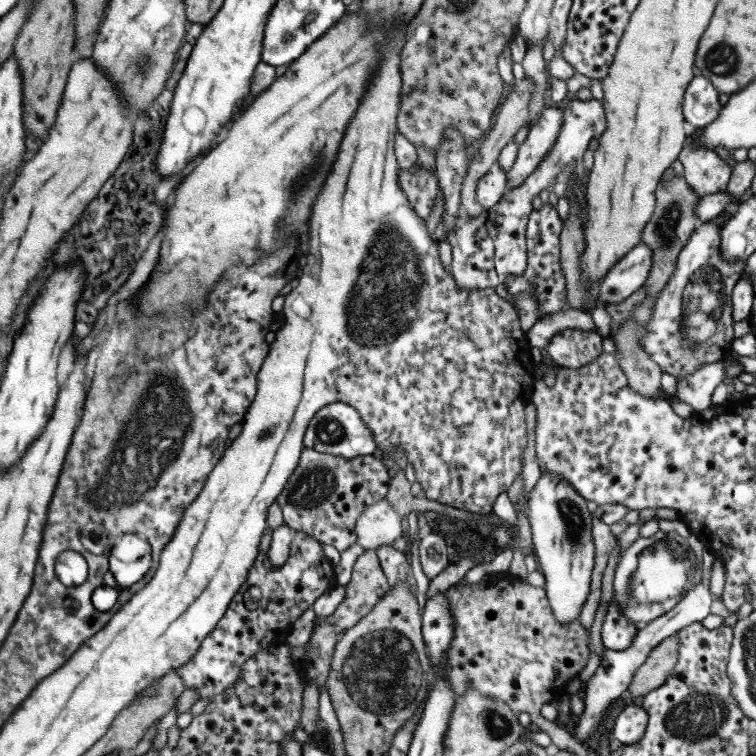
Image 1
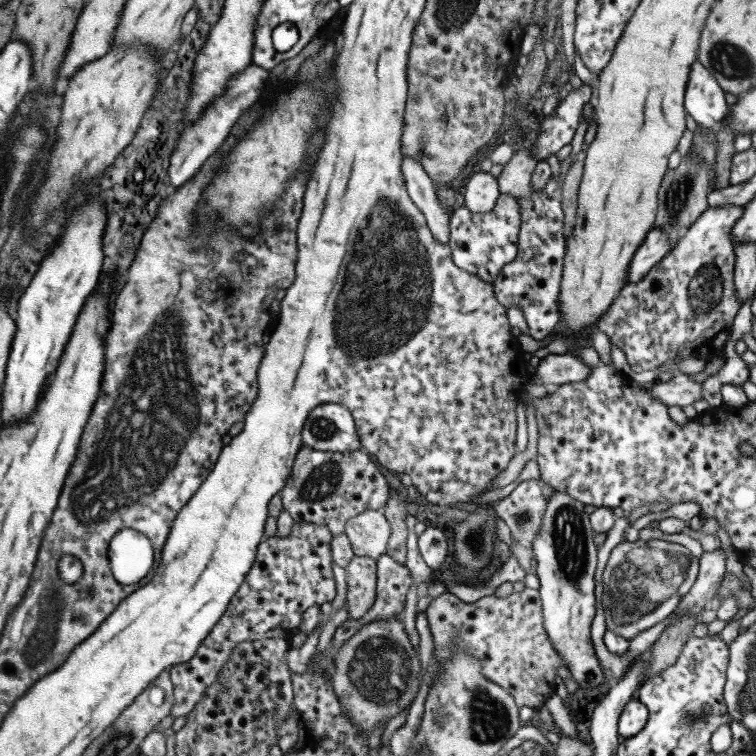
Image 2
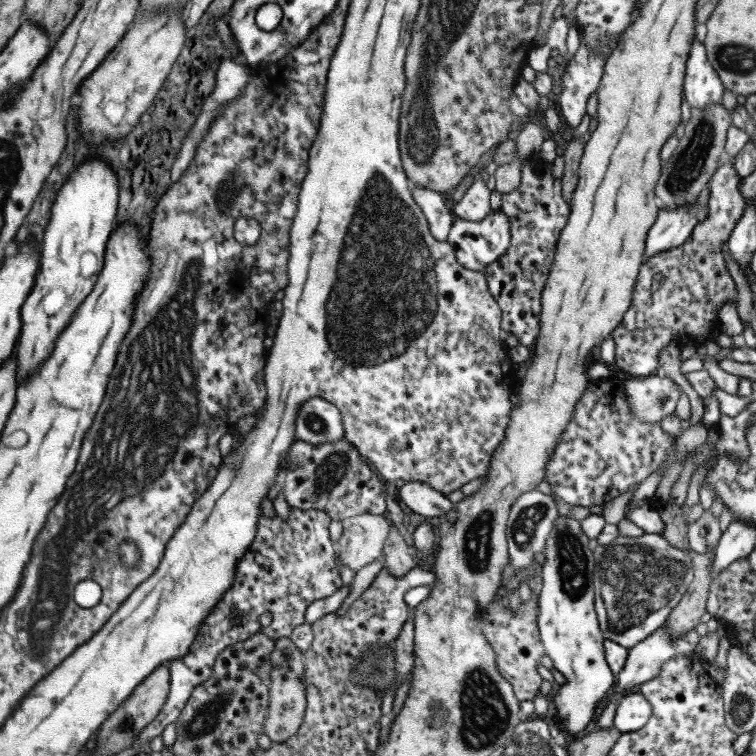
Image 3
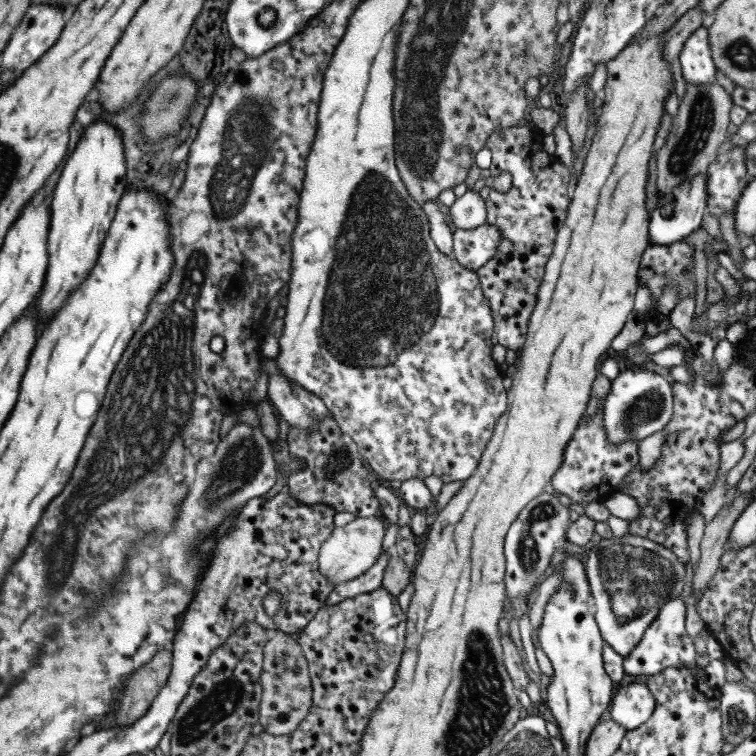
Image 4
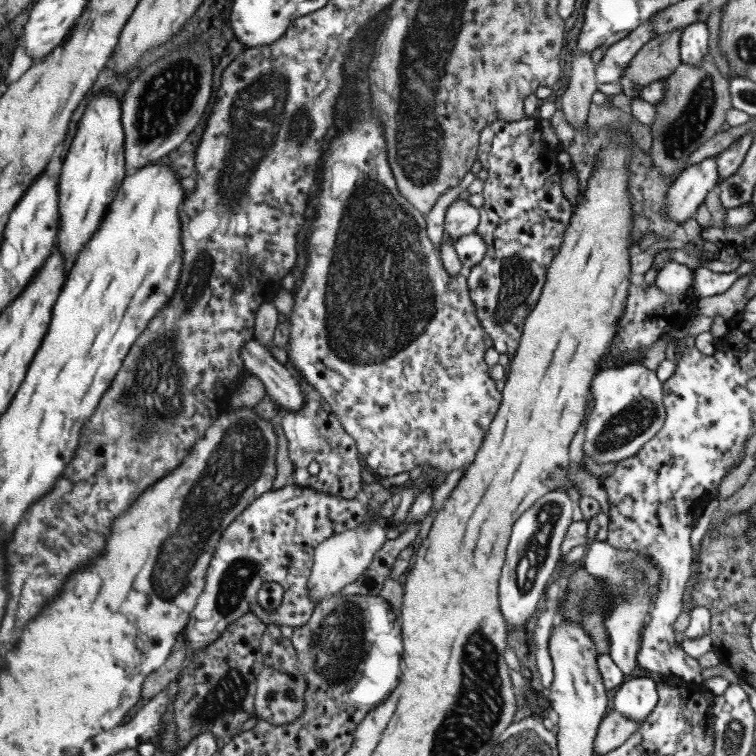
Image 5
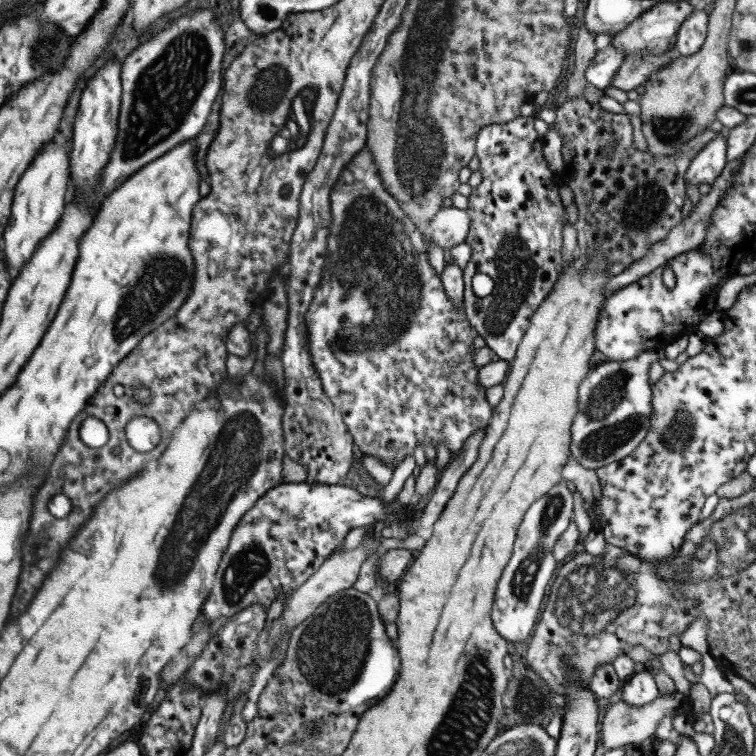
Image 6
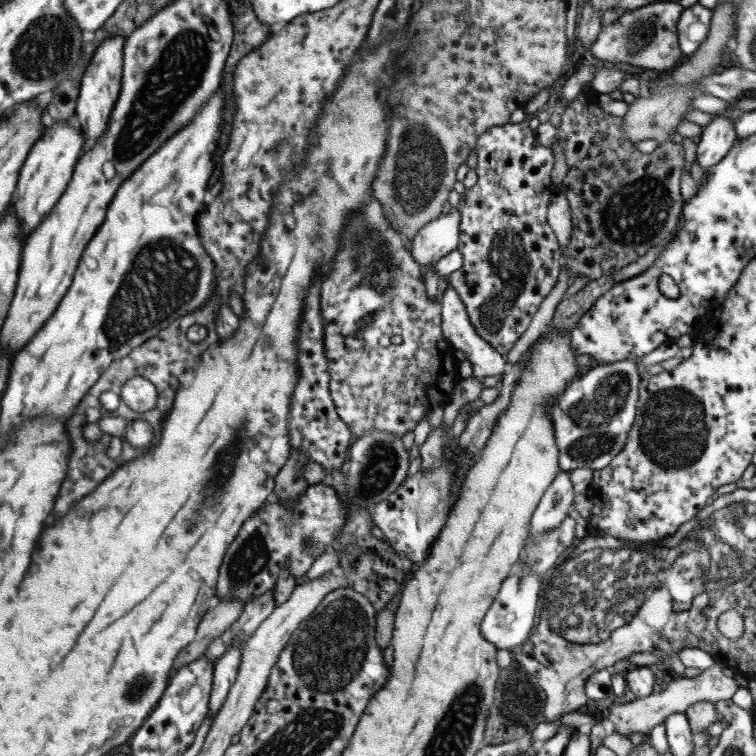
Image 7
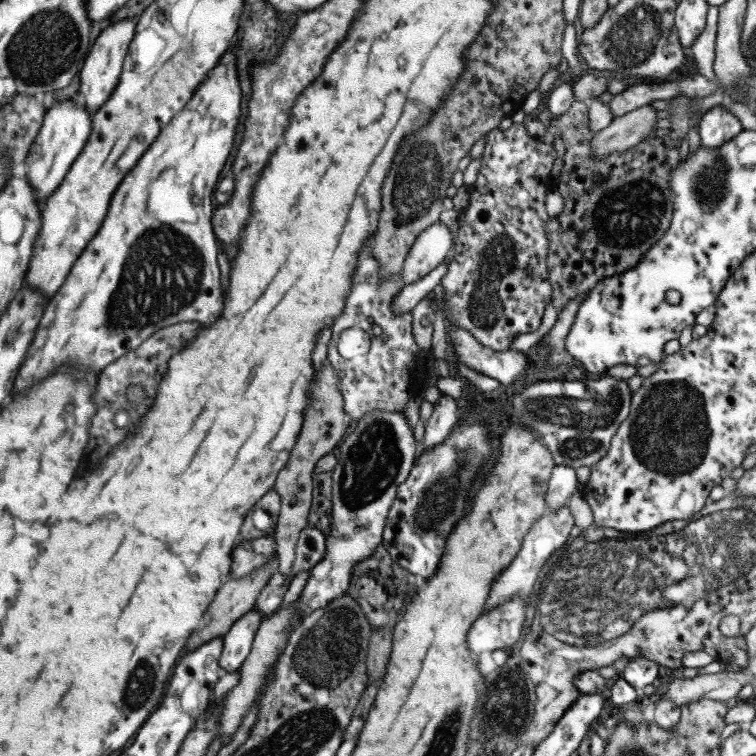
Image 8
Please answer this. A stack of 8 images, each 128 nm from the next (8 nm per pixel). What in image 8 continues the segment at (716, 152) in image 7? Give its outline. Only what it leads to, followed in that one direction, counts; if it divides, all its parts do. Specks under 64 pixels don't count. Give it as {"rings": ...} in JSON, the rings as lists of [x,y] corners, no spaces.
{"rings":[[[715,105],[701,115],[697,130],[700,144],[708,149],[721,146],[742,129],[741,123],[721,105]]]}

